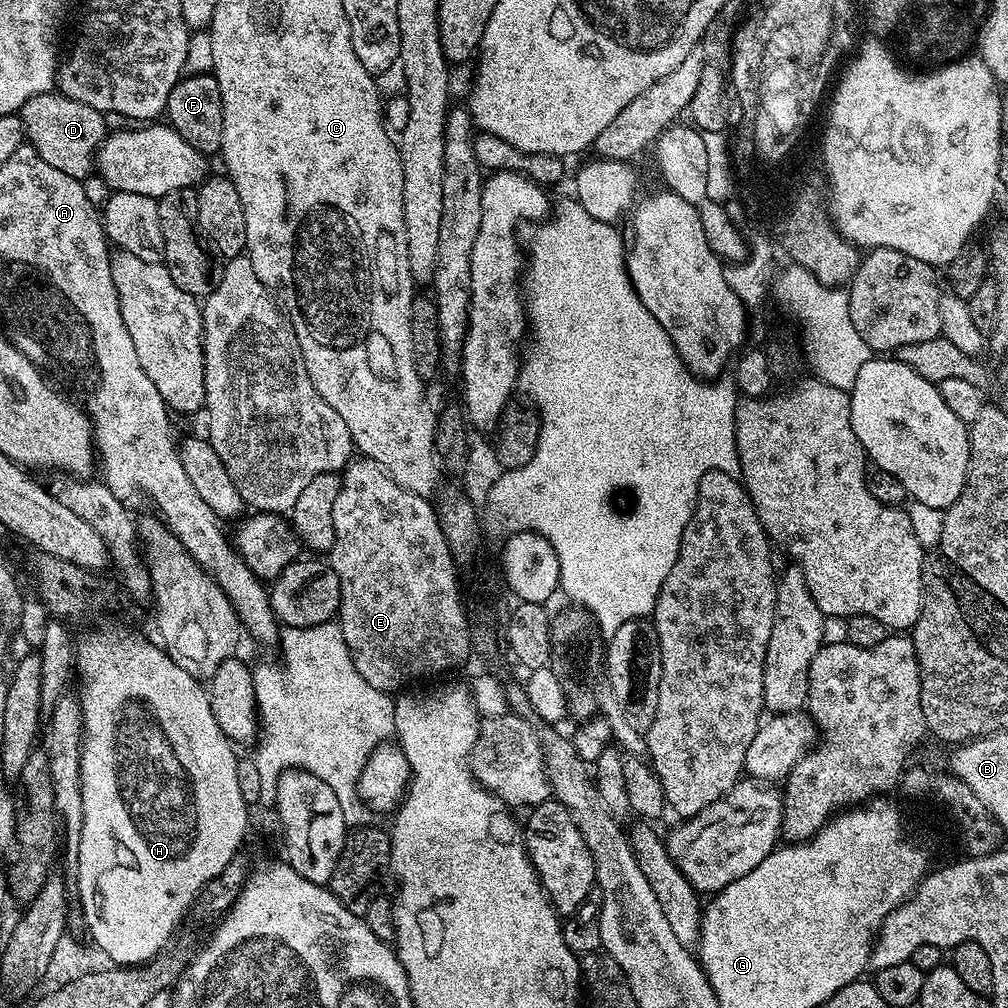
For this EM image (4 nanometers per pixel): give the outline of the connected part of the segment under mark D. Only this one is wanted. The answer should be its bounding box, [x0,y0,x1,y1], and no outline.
[18,90,106,182]

